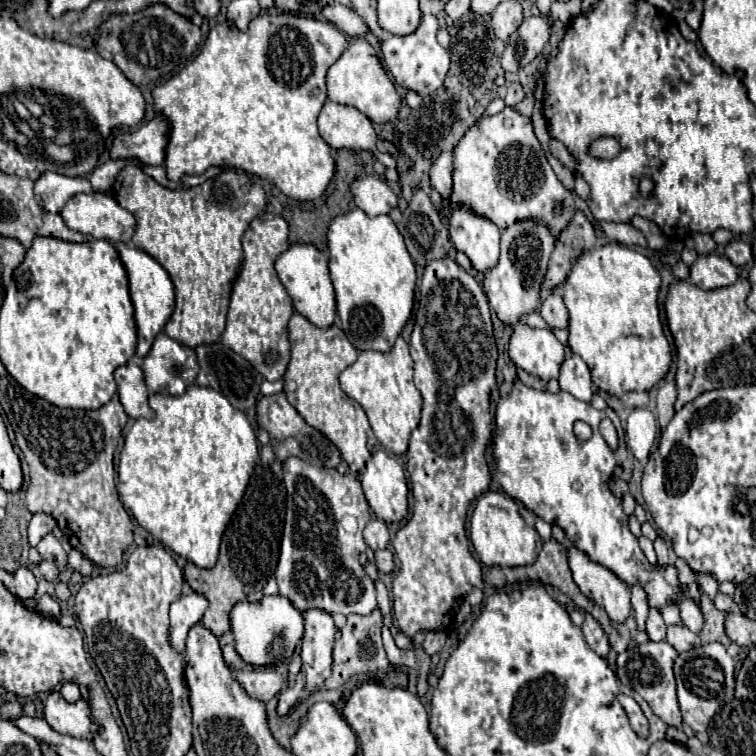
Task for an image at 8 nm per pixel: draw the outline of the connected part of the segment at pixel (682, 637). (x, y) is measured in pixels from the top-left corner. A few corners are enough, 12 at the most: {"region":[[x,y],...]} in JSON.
{"region":[[684,624],[668,626],[666,640],[678,652],[700,646]]}

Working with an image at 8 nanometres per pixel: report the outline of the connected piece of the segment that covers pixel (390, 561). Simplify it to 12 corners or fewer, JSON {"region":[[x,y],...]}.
{"region":[[388,548],[376,550],[378,570],[390,574],[394,570],[394,554]]}

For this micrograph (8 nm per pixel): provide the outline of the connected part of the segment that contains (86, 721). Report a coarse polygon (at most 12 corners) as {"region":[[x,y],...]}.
{"region":[[52,692],[44,720],[58,734],[94,738],[86,700]]}

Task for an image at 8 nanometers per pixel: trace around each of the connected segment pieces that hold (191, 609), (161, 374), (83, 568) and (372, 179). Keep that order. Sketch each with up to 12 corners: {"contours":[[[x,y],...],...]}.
{"contours":[[[182,594],[170,606],[170,642],[184,652],[188,630],[202,620],[206,596]],[[160,332],[142,358],[148,392],[180,396],[194,384],[192,348]],[[78,550],[68,554],[68,566],[80,572],[84,578],[90,574],[92,564]],[[360,176],[350,184],[368,216],[388,214],[398,202],[386,180]]]}

